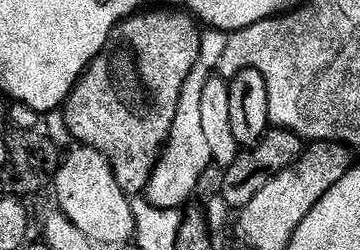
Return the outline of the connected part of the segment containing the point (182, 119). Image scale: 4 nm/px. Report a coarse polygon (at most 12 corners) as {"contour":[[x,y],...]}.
{"contour":[[226,30],[202,31],[165,153],[145,198],[178,210],[212,169],[201,95],[225,56]]}

